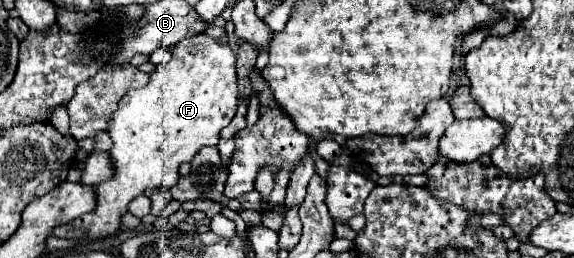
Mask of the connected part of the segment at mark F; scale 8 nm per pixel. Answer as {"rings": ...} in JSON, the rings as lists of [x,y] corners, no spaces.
{"rings":[[[196,35],[180,41],[174,47],[172,59],[164,65],[158,65],[152,73],[152,79],[142,89],[128,91],[120,101],[116,111],[110,117],[110,139],[112,149],[112,179],[92,185],[96,191],[96,209],[88,215],[74,219],[70,225],[82,231],[90,239],[104,239],[120,231],[122,215],[128,211],[128,203],[142,195],[146,189],[156,187],[174,187],[180,179],[180,165],[188,163],[204,145],[216,145],[220,131],[234,119],[238,105],[238,85],[236,85],[236,59],[228,45],[218,45],[216,39],[206,35]]]}

